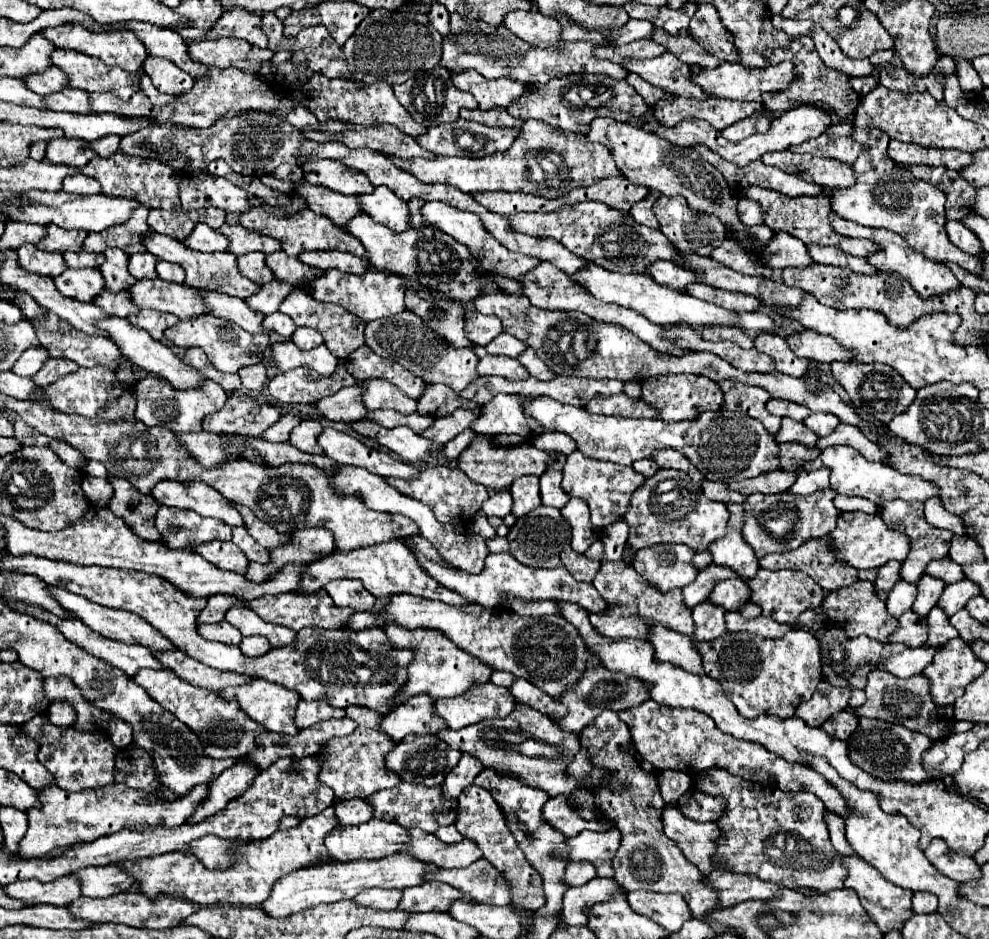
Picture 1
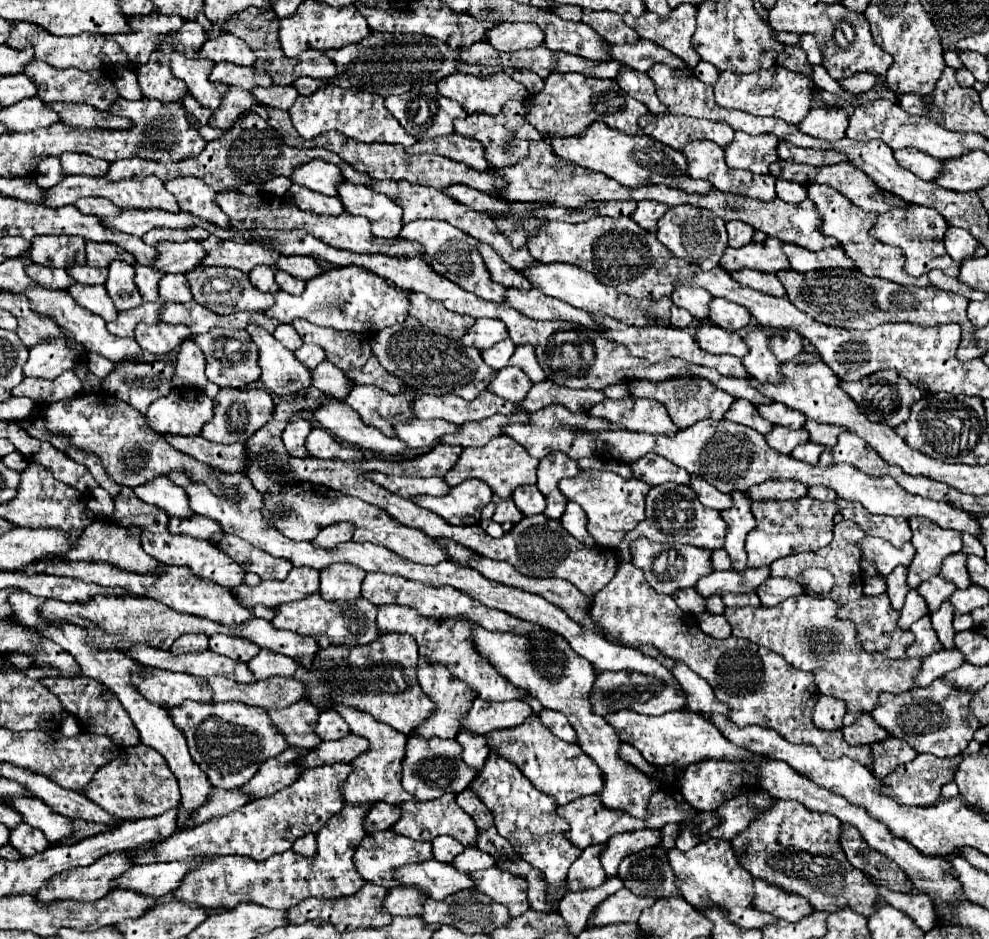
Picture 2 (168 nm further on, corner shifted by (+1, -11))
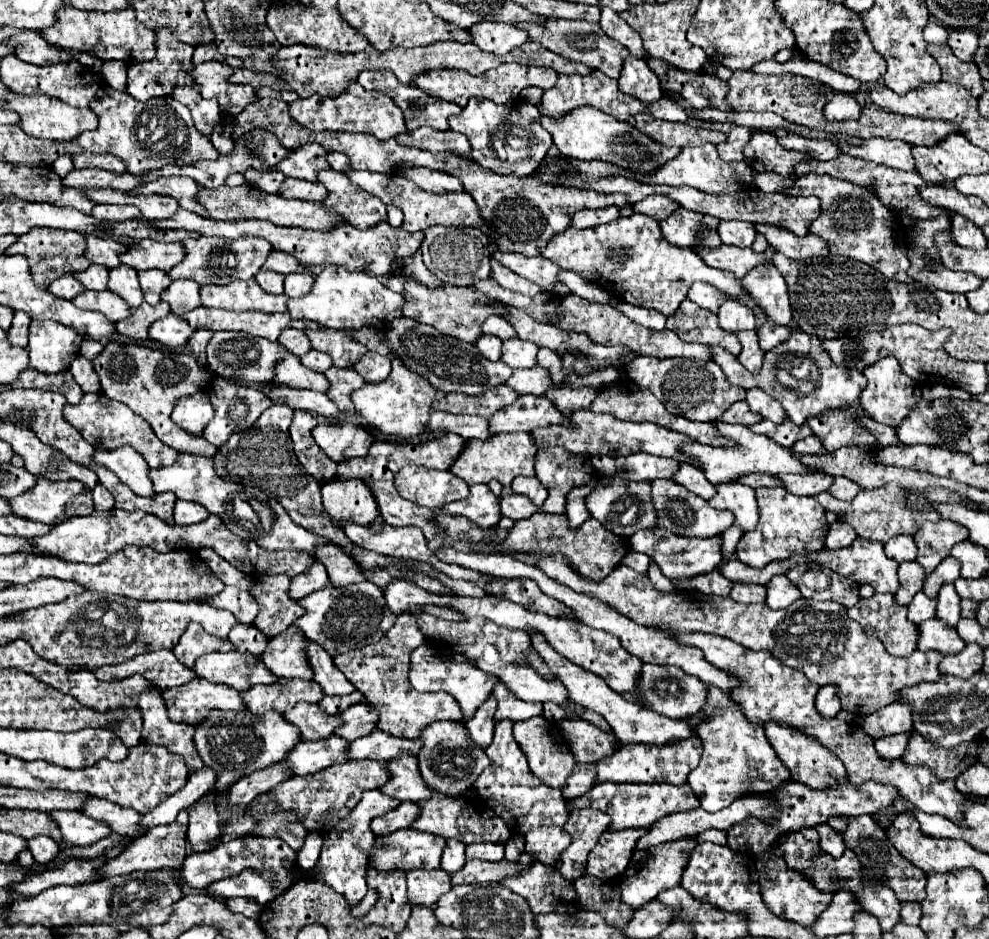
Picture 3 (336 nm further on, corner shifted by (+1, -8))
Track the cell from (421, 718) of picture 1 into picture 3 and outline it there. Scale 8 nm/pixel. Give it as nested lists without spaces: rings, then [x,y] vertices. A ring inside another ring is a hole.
[[[422,643],[412,651],[410,681],[416,691],[444,691],[452,695],[460,703],[460,709],[464,715],[462,723],[474,717],[476,709],[490,697],[492,687],[496,683],[494,677],[490,677],[488,673],[482,673],[480,669],[474,669],[460,653],[454,653],[452,649],[446,649],[446,647],[434,647],[430,643]]]

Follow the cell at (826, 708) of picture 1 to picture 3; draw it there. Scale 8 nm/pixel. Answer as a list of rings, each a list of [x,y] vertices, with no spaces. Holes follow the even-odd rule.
[[[834,685],[820,687],[820,691],[816,695],[816,709],[824,719],[832,719],[838,715],[840,701],[838,701],[838,693],[836,693]]]

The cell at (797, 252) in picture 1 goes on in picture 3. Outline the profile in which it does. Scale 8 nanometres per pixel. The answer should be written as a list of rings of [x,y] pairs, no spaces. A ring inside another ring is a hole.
[[[722,245],[722,249],[708,249],[702,251],[700,257],[706,261],[706,265],[716,267],[716,269],[726,269],[732,271],[738,279],[742,279],[746,275],[746,271],[750,271],[754,265],[758,263],[768,263],[772,261],[776,249],[772,245],[768,245],[766,251],[756,253],[750,247],[732,247],[732,245]]]

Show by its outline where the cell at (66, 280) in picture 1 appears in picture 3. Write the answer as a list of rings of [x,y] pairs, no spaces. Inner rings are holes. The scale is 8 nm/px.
[[[84,291],[74,299],[74,305],[80,309],[90,309],[90,311],[100,311],[108,317],[108,321],[122,321],[128,317],[128,305],[122,301],[118,295],[112,291]]]

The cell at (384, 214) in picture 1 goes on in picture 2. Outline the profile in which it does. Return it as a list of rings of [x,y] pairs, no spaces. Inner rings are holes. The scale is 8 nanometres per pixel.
[[[342,182],[338,186],[338,196],[346,212],[354,216],[366,216],[370,220],[370,230],[374,236],[388,240],[398,238],[398,232],[402,230],[402,208],[390,198],[350,182]]]

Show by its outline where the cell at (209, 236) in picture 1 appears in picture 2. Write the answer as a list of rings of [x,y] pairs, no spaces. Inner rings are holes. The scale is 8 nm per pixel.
[[[160,242],[156,244],[158,260],[150,264],[152,268],[158,268],[162,272],[172,272],[172,274],[186,274],[190,268],[196,268],[202,264],[202,258],[206,256],[204,248],[200,242]]]

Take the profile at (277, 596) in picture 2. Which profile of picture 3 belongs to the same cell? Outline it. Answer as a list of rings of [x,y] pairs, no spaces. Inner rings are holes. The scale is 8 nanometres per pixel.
[[[314,561],[312,567],[306,573],[300,573],[296,577],[292,577],[290,581],[290,589],[288,595],[292,599],[302,599],[322,587],[328,587],[328,575],[326,575],[326,567],[320,561]]]

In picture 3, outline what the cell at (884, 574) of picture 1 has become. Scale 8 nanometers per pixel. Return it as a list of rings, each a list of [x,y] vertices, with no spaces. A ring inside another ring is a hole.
[[[912,561],[912,563],[900,563],[898,569],[898,577],[900,577],[900,589],[894,595],[898,605],[908,605],[912,601],[912,597],[922,591],[922,583],[924,583],[924,573],[922,567]]]

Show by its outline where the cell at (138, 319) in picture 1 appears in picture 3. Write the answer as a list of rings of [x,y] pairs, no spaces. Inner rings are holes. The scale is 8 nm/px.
[[[174,313],[166,315],[164,319],[160,319],[148,327],[148,337],[164,347],[182,347],[188,343],[192,333],[194,333],[194,329]]]

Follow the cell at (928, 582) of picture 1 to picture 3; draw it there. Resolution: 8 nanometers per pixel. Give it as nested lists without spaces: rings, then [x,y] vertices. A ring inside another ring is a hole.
[[[946,557],[924,581],[924,593],[930,599],[938,597],[938,591],[942,585],[946,583],[954,583],[960,577],[960,569],[958,569],[958,561],[954,561],[954,557]]]

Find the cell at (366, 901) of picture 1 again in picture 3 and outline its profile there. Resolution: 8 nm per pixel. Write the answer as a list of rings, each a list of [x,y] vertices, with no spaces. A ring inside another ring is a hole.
[[[418,869],[414,873],[406,875],[408,879],[408,903],[420,905],[420,907],[434,907],[438,897],[450,889],[450,875],[442,869],[428,871]]]

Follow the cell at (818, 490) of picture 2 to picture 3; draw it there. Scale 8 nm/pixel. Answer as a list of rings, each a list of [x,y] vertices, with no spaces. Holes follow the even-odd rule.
[[[834,477],[834,483],[830,485],[828,493],[836,499],[842,499],[842,501],[850,501],[850,497],[854,497],[854,493],[858,493],[860,485],[854,485],[854,481],[846,479],[846,477]]]

